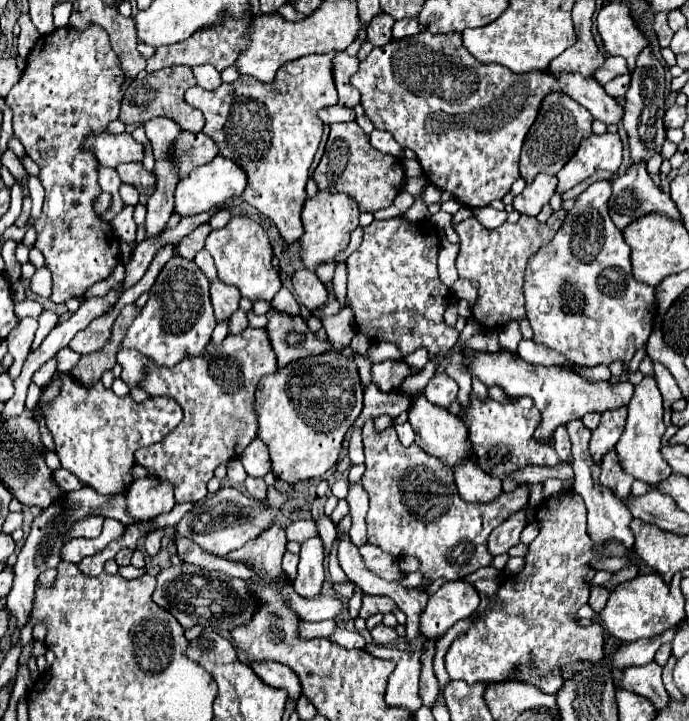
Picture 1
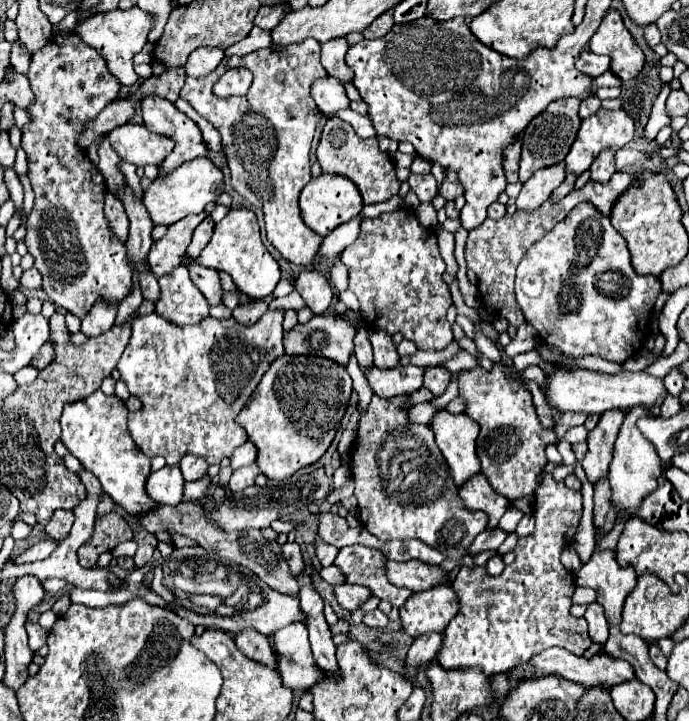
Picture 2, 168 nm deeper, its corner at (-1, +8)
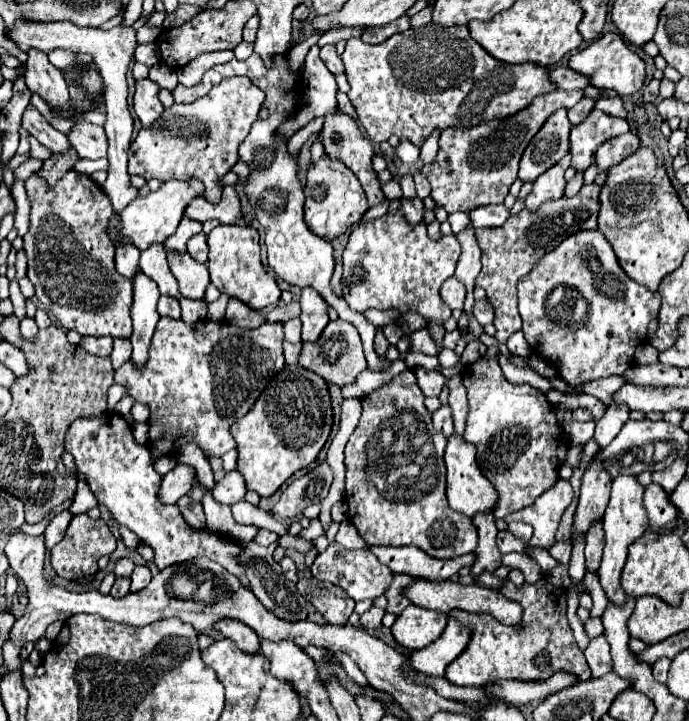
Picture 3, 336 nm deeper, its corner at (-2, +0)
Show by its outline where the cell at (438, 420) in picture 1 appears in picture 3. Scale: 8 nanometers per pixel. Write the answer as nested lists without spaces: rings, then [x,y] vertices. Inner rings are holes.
[[[452,434],[448,438],[448,444],[446,444],[446,454],[444,454],[444,460],[446,460],[446,480],[448,480],[448,486],[446,486],[446,496],[448,496],[448,504],[456,510],[456,512],[462,512],[466,516],[474,516],[476,512],[484,512],[484,510],[492,510],[494,504],[496,504],[496,490],[492,490],[492,484],[490,480],[480,472],[478,464],[476,464],[476,446],[468,444],[464,440],[464,436],[458,436],[458,434]]]

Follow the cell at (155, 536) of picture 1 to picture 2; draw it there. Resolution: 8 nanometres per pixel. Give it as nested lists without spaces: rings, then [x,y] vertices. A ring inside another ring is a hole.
[[[149,544],[139,546],[139,548],[137,548],[137,552],[135,552],[135,556],[133,556],[135,566],[137,566],[137,568],[143,568],[143,566],[145,566],[145,564],[151,560],[153,552],[155,552],[155,548],[153,548],[153,546],[149,546]]]

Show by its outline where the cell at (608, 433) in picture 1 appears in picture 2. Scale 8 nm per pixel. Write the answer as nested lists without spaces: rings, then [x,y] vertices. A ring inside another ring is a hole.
[[[611,410],[605,412],[595,426],[595,430],[589,432],[587,444],[589,452],[585,454],[581,466],[585,470],[585,476],[591,484],[597,484],[601,478],[607,476],[607,468],[611,462],[611,452],[613,452],[613,442],[619,434],[619,428],[623,424],[623,412],[621,410]]]

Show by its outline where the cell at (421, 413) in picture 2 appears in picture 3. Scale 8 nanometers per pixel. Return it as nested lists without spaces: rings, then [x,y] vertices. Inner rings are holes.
[[[442,406],[442,408],[438,408],[438,410],[432,414],[432,422],[434,422],[434,428],[436,428],[438,432],[442,432],[444,436],[452,436],[452,434],[454,434],[450,406]]]

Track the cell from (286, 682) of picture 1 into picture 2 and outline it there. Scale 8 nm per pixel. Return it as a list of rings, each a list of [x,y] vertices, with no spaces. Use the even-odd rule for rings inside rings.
[[[245,628],[245,630],[235,634],[235,644],[251,660],[267,664],[269,668],[277,668],[277,660],[275,660],[275,652],[271,648],[271,640],[267,636],[263,636],[261,632],[255,632],[253,628]]]

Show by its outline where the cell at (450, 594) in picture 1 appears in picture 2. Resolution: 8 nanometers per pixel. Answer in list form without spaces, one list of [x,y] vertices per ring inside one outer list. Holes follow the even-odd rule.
[[[437,586],[427,592],[411,594],[399,610],[401,626],[409,636],[443,632],[449,620],[459,612],[459,600],[451,586]]]

